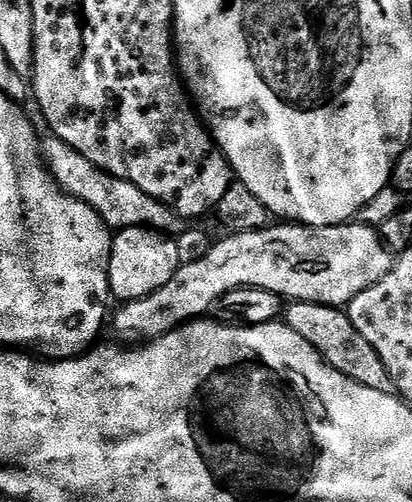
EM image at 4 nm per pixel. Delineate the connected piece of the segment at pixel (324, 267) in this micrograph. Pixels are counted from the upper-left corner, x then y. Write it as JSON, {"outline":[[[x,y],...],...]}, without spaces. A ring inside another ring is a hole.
{"outline":[[[279,222],[274,226],[268,226],[262,232],[236,232],[234,234],[224,235],[224,240],[216,239],[212,243],[209,254],[205,254],[205,258],[200,258],[197,262],[189,262],[188,264],[180,264],[178,270],[173,274],[173,278],[169,278],[169,282],[165,282],[165,286],[161,286],[161,290],[157,290],[153,294],[149,294],[140,300],[126,301],[119,309],[114,309],[113,320],[115,316],[115,332],[119,336],[143,336],[144,341],[150,342],[156,340],[158,336],[164,336],[179,328],[182,324],[190,324],[191,321],[206,317],[211,311],[213,302],[217,302],[217,298],[221,298],[221,294],[229,294],[229,290],[237,290],[238,288],[260,288],[261,290],[273,290],[273,294],[282,296],[284,301],[299,301],[301,303],[319,303],[327,304],[329,307],[342,309],[353,298],[357,298],[357,294],[361,294],[361,290],[369,290],[369,286],[373,286],[377,282],[381,282],[381,278],[385,278],[385,274],[389,274],[393,263],[393,253],[383,245],[383,239],[380,238],[378,231],[370,228],[367,224],[358,222],[348,222],[338,224],[337,226],[325,226],[324,228],[310,228],[308,224],[297,224],[294,222]]]}

